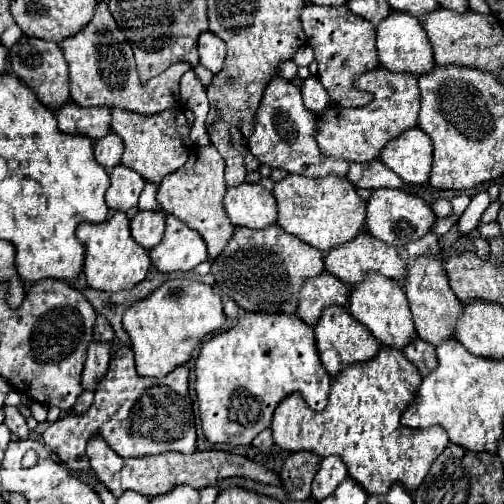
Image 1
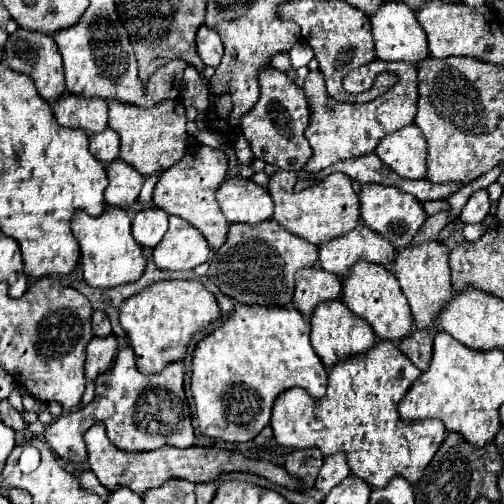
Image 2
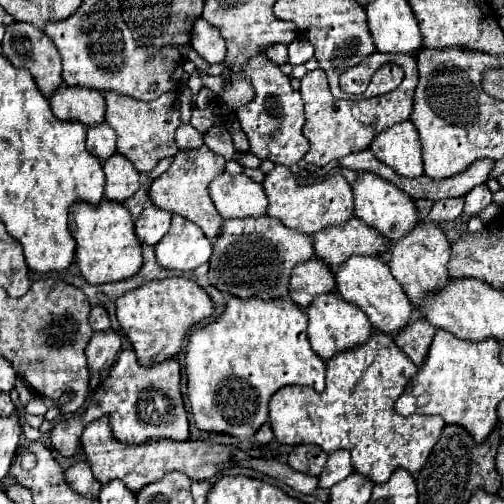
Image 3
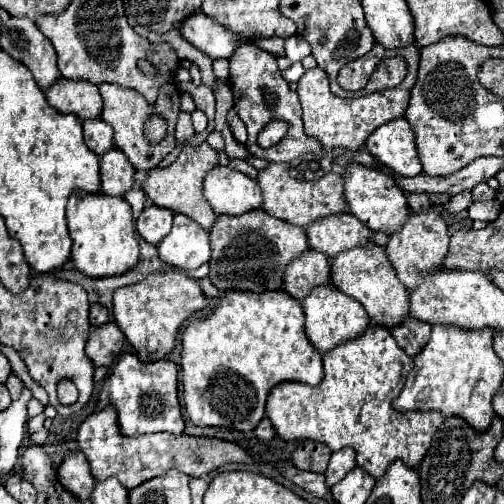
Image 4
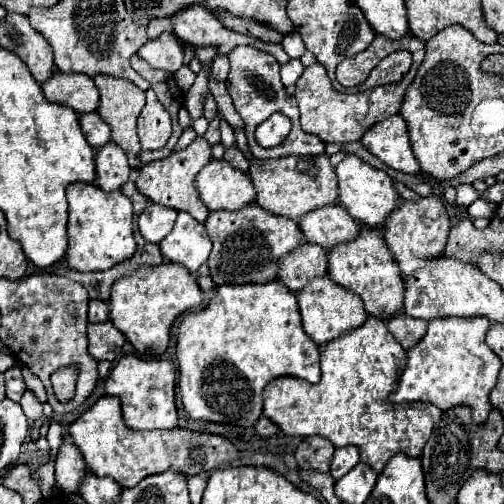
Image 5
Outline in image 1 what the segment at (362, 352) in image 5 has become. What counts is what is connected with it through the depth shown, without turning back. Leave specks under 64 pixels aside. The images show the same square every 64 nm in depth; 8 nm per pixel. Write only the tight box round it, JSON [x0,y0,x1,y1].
[272,346,448,494]

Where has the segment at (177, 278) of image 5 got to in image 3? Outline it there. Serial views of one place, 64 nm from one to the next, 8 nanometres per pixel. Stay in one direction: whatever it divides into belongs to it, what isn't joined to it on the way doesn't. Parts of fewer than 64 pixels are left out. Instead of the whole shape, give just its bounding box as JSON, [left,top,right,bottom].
[116,276,214,366]

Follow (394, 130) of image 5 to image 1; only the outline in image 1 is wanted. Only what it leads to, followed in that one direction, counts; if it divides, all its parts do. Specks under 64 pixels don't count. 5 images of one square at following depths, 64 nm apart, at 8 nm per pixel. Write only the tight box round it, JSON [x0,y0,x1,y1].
[380,128,432,184]

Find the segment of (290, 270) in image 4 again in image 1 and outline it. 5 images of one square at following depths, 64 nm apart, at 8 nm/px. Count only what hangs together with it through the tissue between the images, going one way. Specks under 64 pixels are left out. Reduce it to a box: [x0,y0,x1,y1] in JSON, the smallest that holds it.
[296,272,350,324]

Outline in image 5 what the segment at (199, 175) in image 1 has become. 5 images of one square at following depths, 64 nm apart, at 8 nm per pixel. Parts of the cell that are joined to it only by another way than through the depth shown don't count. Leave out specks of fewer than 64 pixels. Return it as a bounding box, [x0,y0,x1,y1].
[136,138,212,222]

